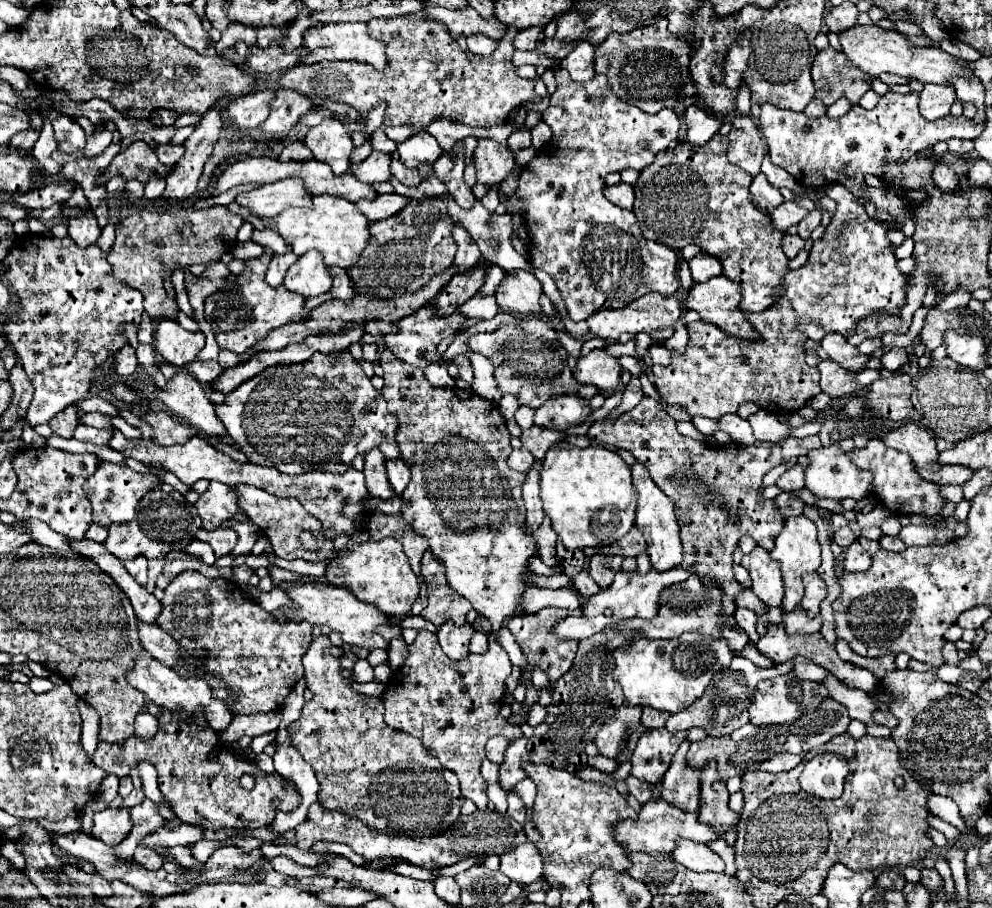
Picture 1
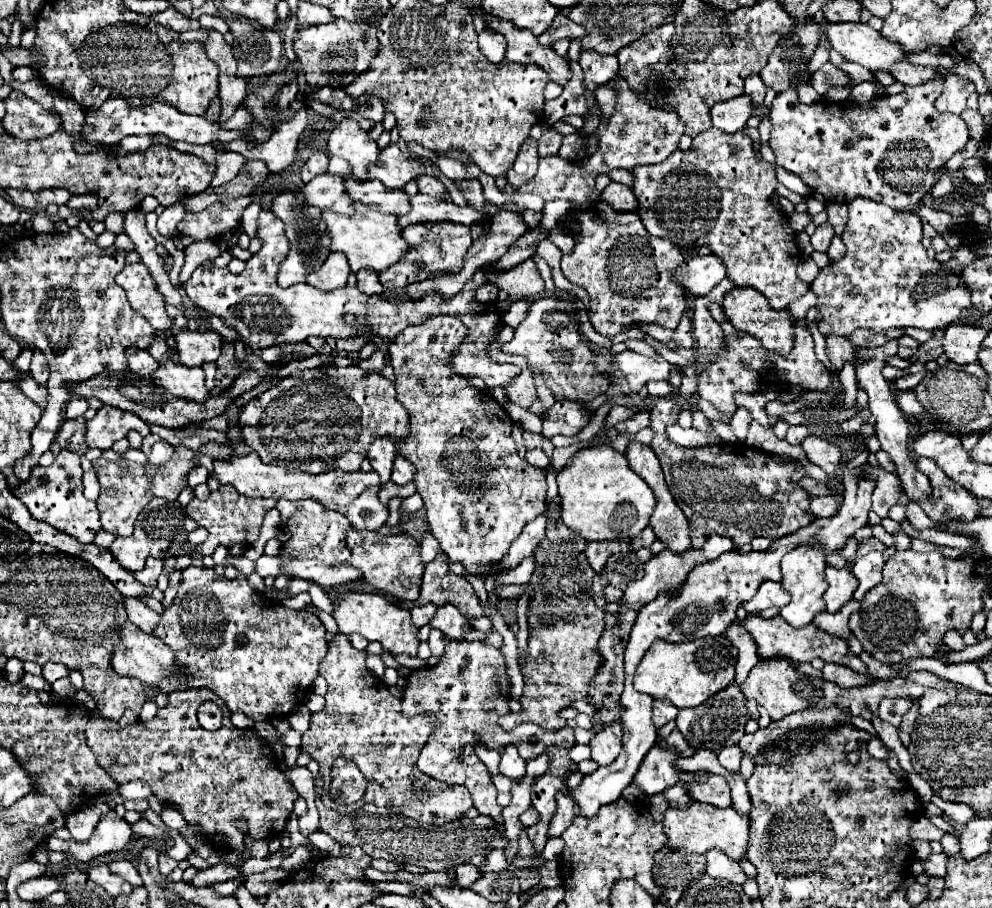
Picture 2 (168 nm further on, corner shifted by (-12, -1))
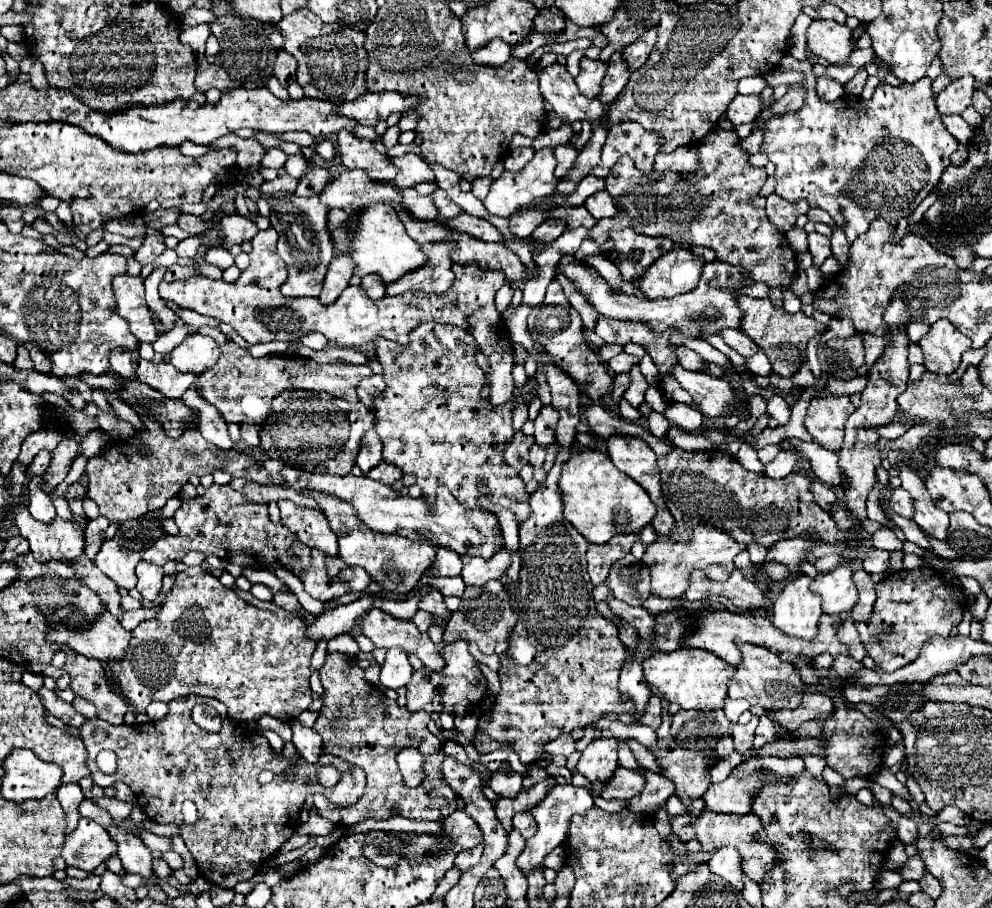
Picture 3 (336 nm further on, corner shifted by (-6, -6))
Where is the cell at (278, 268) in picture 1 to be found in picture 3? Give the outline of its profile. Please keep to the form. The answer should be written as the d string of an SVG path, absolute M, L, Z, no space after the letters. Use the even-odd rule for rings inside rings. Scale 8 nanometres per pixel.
M273 194L267 198L271 204L271 226L279 232L279 256L285 260L289 268L289 278L281 286L283 296L319 296L321 286L325 280L327 266L333 258L333 244L327 240L325 220L327 220L327 206L319 202L319 196L301 198L295 194Z

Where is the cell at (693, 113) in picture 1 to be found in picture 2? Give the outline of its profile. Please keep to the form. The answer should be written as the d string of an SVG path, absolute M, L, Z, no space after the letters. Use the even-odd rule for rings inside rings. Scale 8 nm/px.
M741 95L737 99L715 103L709 113L713 127L721 129L723 133L735 133L739 129L745 129L745 123L751 115L751 99L747 95Z

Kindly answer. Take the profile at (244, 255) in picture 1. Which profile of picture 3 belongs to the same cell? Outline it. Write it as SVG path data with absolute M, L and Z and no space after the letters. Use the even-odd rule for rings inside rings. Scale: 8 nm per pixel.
M209 248L207 254L205 254L205 262L225 270L225 268L233 266L233 256L225 248Z

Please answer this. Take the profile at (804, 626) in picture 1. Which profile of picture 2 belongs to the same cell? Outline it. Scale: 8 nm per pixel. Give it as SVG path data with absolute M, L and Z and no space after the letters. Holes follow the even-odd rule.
M849 599L837 613L817 613L815 619L813 619L813 625L827 631L829 635L835 635L835 637L841 637L841 639L847 639L849 637L849 627L847 627L847 621L849 621L849 615L853 611L859 609L859 601L857 599Z

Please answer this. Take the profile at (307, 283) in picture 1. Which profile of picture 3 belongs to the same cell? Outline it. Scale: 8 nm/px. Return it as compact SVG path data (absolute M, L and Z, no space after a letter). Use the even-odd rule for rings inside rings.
M339 254L331 260L329 264L329 270L327 270L327 276L325 276L325 284L323 284L323 290L321 290L321 304L333 304L341 292L349 286L349 280L353 276L353 270L355 270L355 262L351 260L349 254Z

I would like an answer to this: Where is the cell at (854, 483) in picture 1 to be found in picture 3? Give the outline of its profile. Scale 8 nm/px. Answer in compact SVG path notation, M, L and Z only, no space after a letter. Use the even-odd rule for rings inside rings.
M895 488L893 490L893 496L889 500L889 506L899 514L899 516L905 516L905 518L913 518L913 498L907 490L903 488Z

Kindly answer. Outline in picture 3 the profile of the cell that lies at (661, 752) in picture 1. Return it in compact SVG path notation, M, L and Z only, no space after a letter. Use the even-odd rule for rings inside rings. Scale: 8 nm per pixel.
M617 768L617 772L613 774L613 778L603 786L601 790L601 798L605 800L629 800L637 794L641 794L645 784L645 774L643 772L633 772L627 768Z

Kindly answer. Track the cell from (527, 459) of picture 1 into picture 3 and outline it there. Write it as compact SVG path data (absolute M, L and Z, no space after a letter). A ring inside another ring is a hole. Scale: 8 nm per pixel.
M533 444L531 450L529 450L529 462L531 462L535 468L541 468L541 466L543 466L543 460L545 460L545 446Z

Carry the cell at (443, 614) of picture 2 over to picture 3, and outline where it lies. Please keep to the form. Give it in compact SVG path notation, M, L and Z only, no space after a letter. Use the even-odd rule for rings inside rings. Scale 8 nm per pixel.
M429 588L429 592L419 602L419 610L427 610L427 612L431 612L435 616L443 616L445 620L449 620L449 616L451 616L449 610L445 608L443 596L441 596L441 592L437 588Z

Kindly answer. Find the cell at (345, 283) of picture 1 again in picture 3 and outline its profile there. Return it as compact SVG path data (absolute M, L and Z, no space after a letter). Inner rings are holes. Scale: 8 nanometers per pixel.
M369 274L369 276L365 276L363 278L363 282L361 282L361 288L369 294L369 298L373 298L373 300L379 300L379 298L383 298L387 292L385 292L385 284L383 284L383 280L377 276L377 274Z

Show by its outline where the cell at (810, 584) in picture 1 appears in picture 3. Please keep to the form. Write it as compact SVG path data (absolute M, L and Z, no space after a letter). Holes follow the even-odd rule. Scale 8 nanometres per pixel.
M845 564L831 572L819 572L811 584L811 590L821 596L821 608L825 614L849 612L857 604L853 568Z

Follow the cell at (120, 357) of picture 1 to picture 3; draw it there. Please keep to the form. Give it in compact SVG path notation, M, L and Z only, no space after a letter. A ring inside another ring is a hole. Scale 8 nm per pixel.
M115 348L109 354L109 364L111 364L111 372L125 378L125 380L135 380L133 376L133 352L125 350L125 348Z

